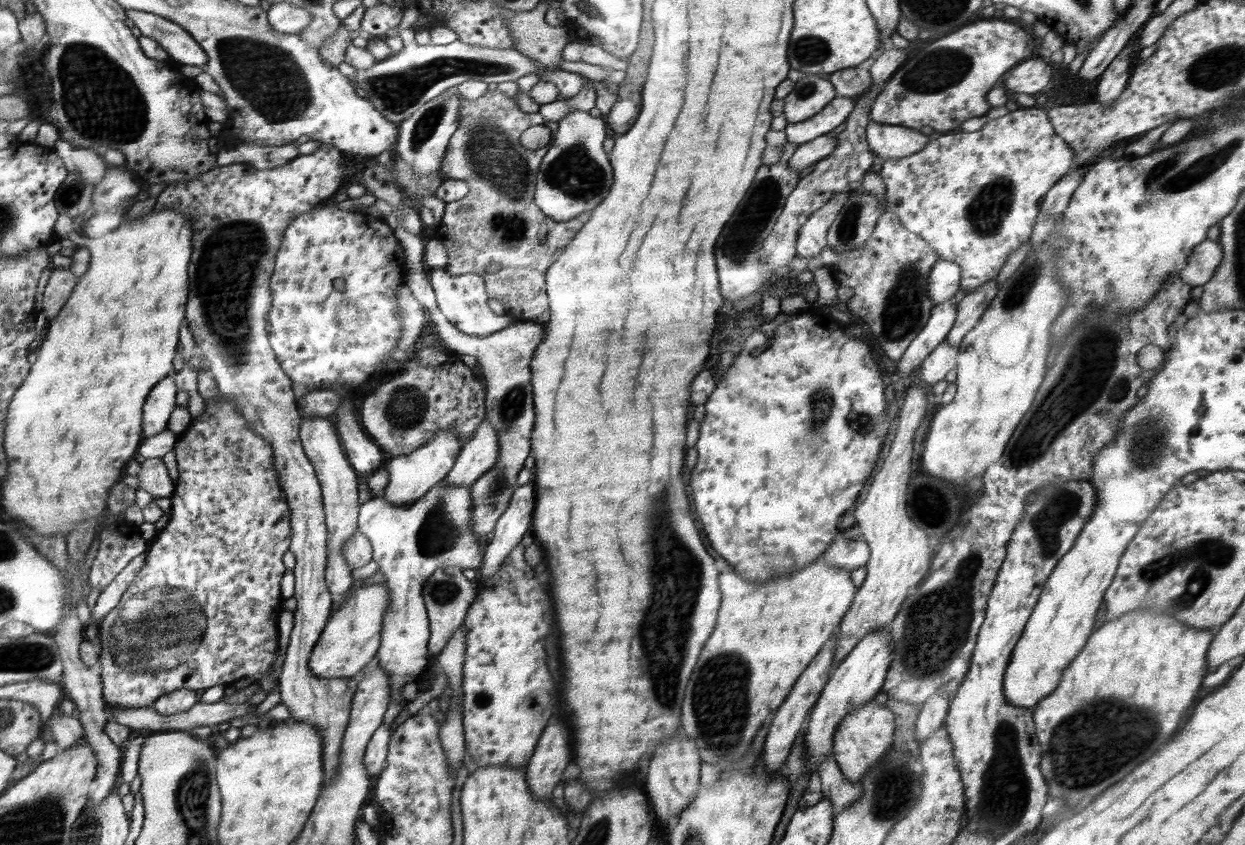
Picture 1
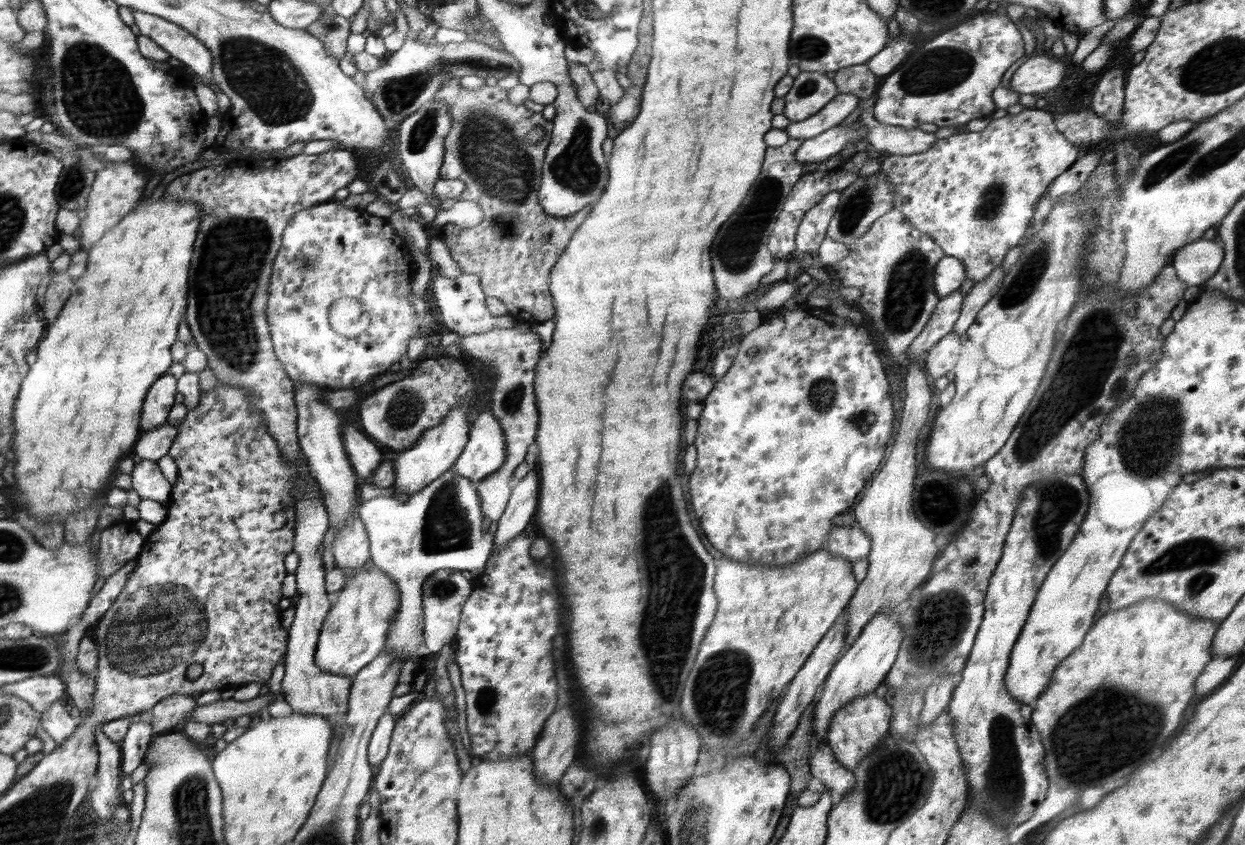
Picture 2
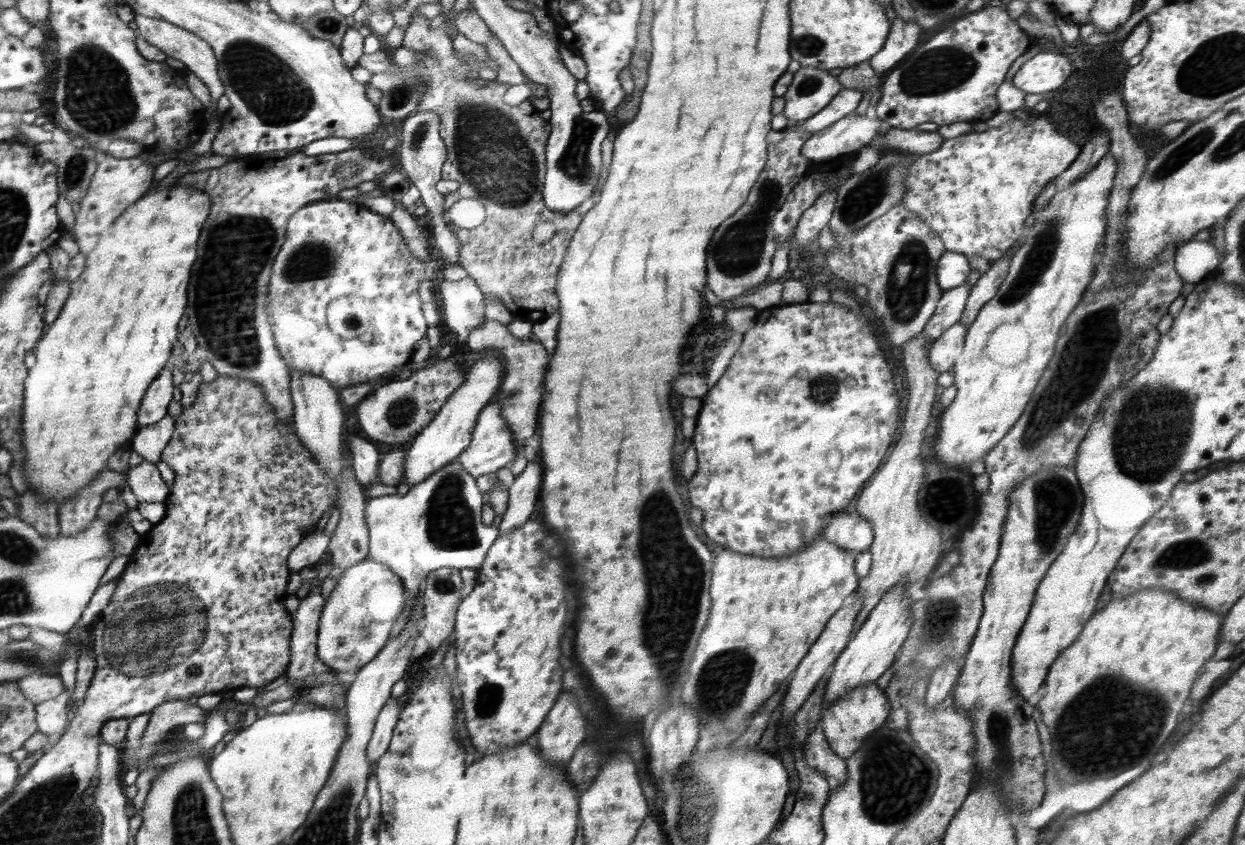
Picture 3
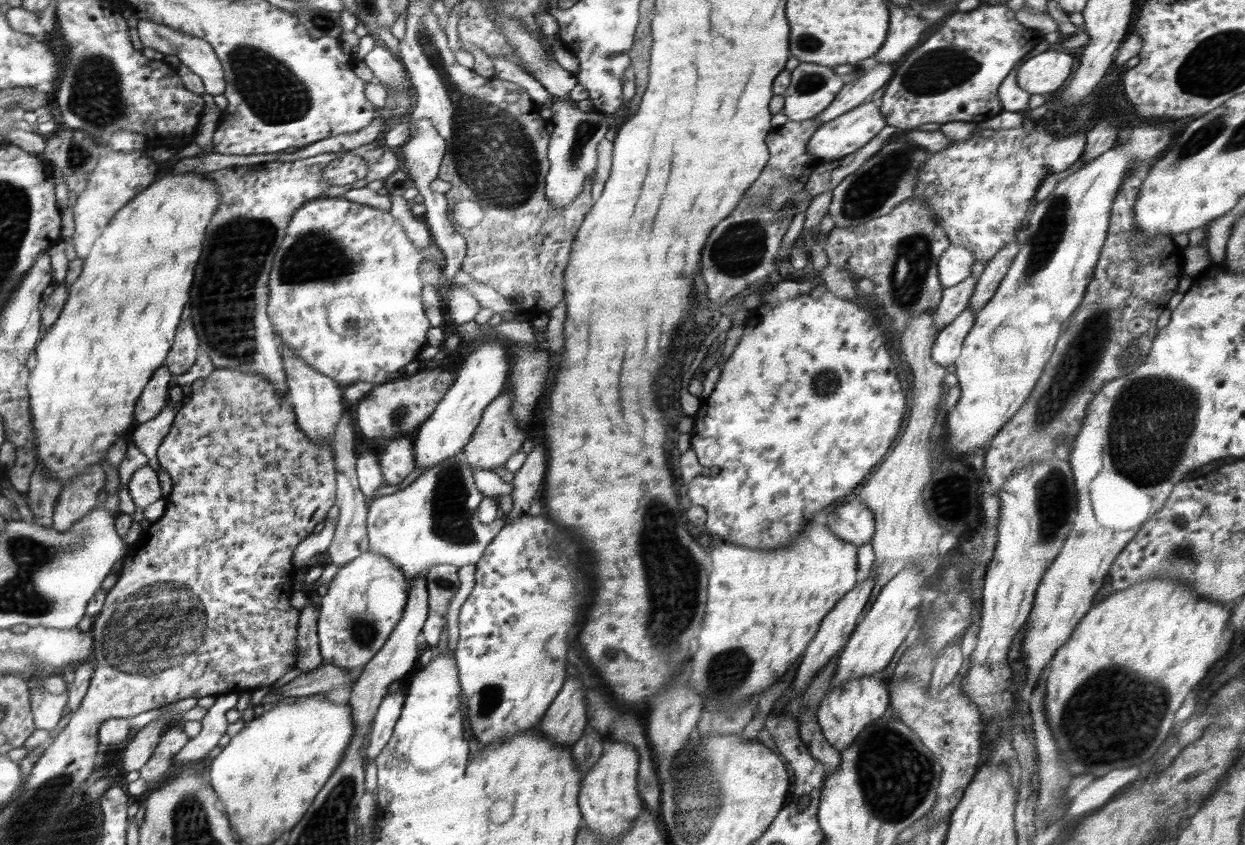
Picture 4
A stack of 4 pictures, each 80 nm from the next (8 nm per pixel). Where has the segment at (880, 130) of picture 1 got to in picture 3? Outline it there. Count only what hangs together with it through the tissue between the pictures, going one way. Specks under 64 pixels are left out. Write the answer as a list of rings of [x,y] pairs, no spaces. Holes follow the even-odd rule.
[[[890,127],[882,137],[874,138],[874,142],[882,143],[884,148],[891,151],[902,151],[912,156],[930,154],[941,148],[944,138],[935,132],[921,132],[918,129],[902,130]]]

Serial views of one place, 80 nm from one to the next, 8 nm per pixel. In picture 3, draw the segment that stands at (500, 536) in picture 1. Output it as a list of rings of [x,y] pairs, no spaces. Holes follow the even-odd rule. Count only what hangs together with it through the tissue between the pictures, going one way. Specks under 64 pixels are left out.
[[[540,454],[530,461],[526,468],[515,477],[512,486],[509,488],[509,506],[502,515],[499,524],[500,534],[512,532],[520,528],[523,522],[530,518],[530,514],[540,506],[539,495],[541,494],[542,464]]]

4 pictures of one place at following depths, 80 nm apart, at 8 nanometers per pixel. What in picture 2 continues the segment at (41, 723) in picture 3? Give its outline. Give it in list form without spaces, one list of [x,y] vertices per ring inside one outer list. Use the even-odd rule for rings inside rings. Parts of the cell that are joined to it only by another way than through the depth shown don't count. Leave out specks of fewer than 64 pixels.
[[[60,700],[53,702],[46,712],[42,713],[42,728],[57,745],[68,740],[80,722],[81,717],[72,717]]]

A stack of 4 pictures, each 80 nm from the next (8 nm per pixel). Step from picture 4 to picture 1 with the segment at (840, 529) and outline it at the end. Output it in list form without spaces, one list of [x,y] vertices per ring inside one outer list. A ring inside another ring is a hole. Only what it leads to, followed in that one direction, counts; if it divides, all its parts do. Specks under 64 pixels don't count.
[[[837,535],[828,550],[822,556],[826,563],[837,568],[846,568],[851,572],[855,568],[865,566],[869,559],[869,546],[861,537],[858,540],[848,540]]]

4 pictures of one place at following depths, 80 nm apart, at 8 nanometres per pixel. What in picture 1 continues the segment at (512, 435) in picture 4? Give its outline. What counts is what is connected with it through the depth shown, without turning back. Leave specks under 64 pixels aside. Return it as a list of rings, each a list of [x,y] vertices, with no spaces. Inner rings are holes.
[[[484,420],[457,456],[445,484],[471,486],[486,471],[492,470],[500,458],[500,437],[492,423]]]

